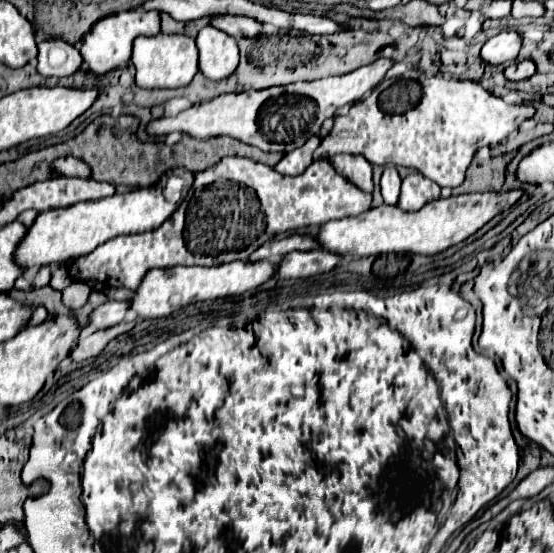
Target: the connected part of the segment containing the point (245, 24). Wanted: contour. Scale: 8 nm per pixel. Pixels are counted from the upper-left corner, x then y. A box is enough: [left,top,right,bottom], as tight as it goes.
[211,16,261,38]

